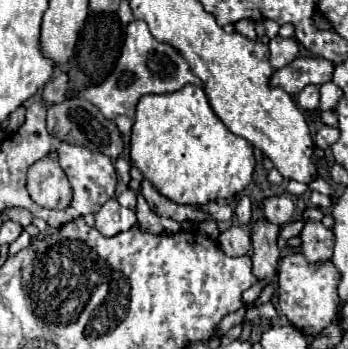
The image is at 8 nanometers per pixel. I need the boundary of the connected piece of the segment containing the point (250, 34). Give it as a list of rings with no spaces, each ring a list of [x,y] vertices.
[[[248,19],[238,21],[238,23],[234,25],[234,29],[236,29],[240,35],[244,35],[244,37],[248,37],[248,39],[252,39],[252,41],[258,39],[258,35],[256,35],[256,31],[254,31],[254,23],[248,21]]]

